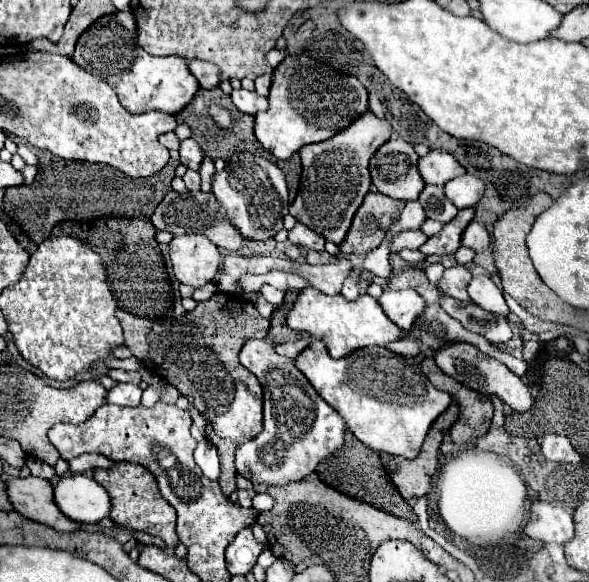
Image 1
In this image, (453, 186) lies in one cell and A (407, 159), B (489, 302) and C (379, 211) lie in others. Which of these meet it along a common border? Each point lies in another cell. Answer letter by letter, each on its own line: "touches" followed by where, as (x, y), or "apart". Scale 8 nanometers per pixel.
A: apart
B: apart
C: apart

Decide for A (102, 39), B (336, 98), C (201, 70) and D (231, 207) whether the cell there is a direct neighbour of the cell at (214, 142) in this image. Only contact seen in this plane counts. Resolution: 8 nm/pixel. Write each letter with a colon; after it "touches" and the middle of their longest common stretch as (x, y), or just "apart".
A: touches (189, 102)
B: touches (254, 133)
C: touches (209, 88)
D: touches (236, 152)

